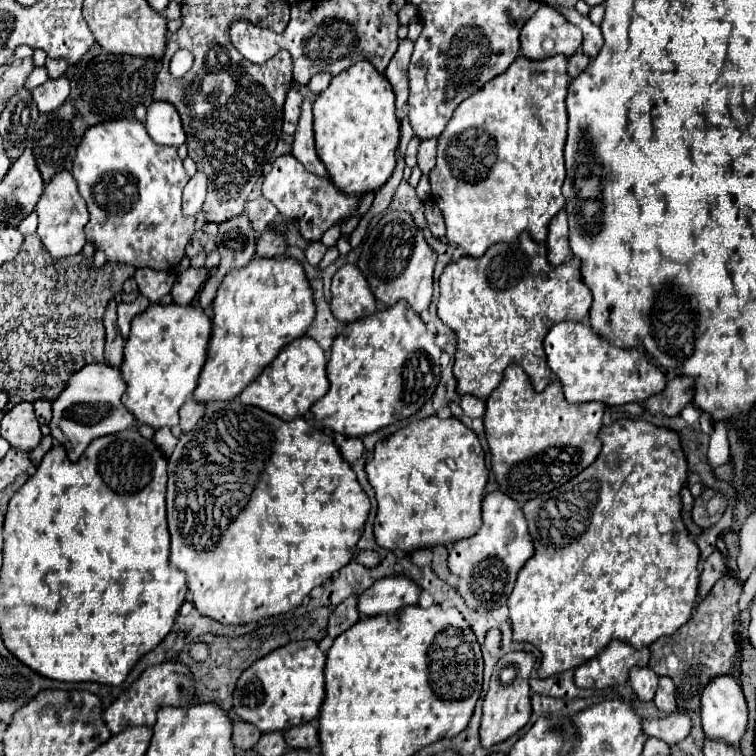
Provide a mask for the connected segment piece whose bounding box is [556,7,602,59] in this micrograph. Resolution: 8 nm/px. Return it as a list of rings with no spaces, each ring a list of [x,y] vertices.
[[[556,7],[556,9],[560,13],[564,13],[564,15],[568,15],[568,21],[582,29],[582,33],[584,33],[582,49],[584,49],[584,53],[588,53],[590,59],[596,57],[598,51],[602,49],[602,33],[600,33],[600,27],[594,25],[588,17],[582,17],[576,9],[560,9],[560,7]]]

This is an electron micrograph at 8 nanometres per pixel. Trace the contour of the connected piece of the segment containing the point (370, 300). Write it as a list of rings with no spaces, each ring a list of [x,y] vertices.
[[[344,265],[332,277],[330,305],[334,317],[344,323],[362,319],[376,311],[376,297],[356,265]]]

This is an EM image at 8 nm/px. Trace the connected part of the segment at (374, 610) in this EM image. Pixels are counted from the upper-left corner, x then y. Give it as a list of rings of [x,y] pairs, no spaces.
[[[404,575],[396,577],[384,577],[378,579],[368,591],[360,595],[358,609],[362,615],[380,615],[380,613],[392,613],[404,605],[418,603],[420,587]]]

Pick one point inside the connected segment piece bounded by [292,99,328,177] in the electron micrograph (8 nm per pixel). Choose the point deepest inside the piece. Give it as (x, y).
(303, 149)

